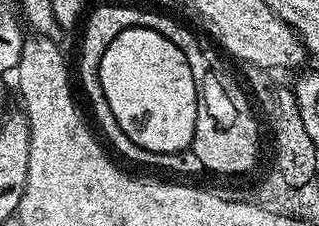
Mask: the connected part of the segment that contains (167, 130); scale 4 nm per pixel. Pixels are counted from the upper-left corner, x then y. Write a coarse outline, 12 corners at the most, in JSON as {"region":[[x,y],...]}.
{"region":[[149,26],[108,44],[98,75],[128,140],[193,143],[198,89],[184,52]]}

